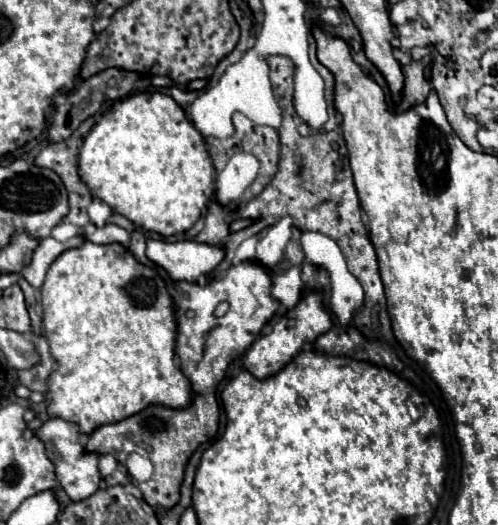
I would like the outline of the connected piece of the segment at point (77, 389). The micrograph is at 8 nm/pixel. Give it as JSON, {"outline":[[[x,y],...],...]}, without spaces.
{"outline":[[[85,242],[81,248],[73,248],[73,250],[63,252],[49,268],[49,274],[47,274],[45,284],[41,288],[41,304],[43,304],[45,336],[49,340],[51,356],[57,362],[55,374],[49,376],[49,392],[47,392],[47,400],[49,400],[47,408],[49,408],[51,416],[63,418],[67,422],[75,422],[75,424],[79,424],[83,434],[91,434],[97,426],[123,420],[131,414],[137,414],[139,410],[143,410],[149,404],[163,404],[163,406],[169,406],[169,408],[187,408],[191,404],[191,384],[175,362],[177,320],[173,320],[173,300],[169,300],[165,280],[161,278],[161,274],[155,268],[145,266],[139,260],[135,260],[135,256],[127,248],[123,248],[121,244],[107,244],[105,246],[105,244]]]}

